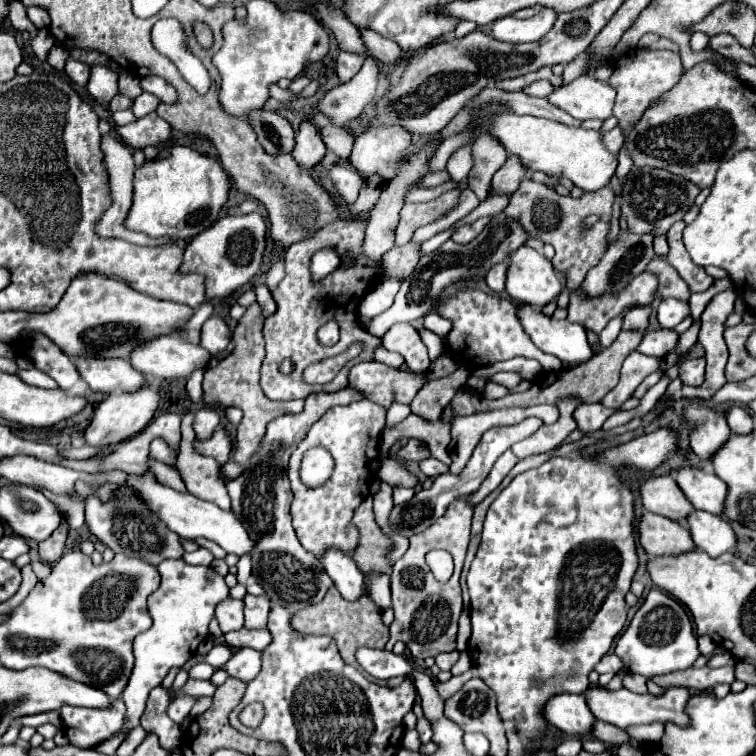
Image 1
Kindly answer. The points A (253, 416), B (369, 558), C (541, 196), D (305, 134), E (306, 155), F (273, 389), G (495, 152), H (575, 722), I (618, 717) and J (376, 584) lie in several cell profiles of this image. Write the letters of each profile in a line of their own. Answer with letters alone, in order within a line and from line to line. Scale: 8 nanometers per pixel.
A
B
C
D E
F
G
H
I
J

